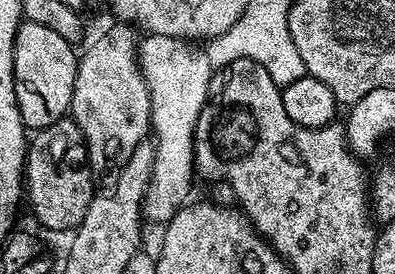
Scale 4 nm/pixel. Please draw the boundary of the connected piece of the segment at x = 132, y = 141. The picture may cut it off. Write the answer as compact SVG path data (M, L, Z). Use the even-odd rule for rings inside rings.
M119 27L103 33L78 58L77 79L73 83L73 99L69 115L81 127L83 142L87 148L87 160L96 170L107 169L110 165L121 167L133 155L133 151L151 133L151 100L143 72L137 60L136 30Z

